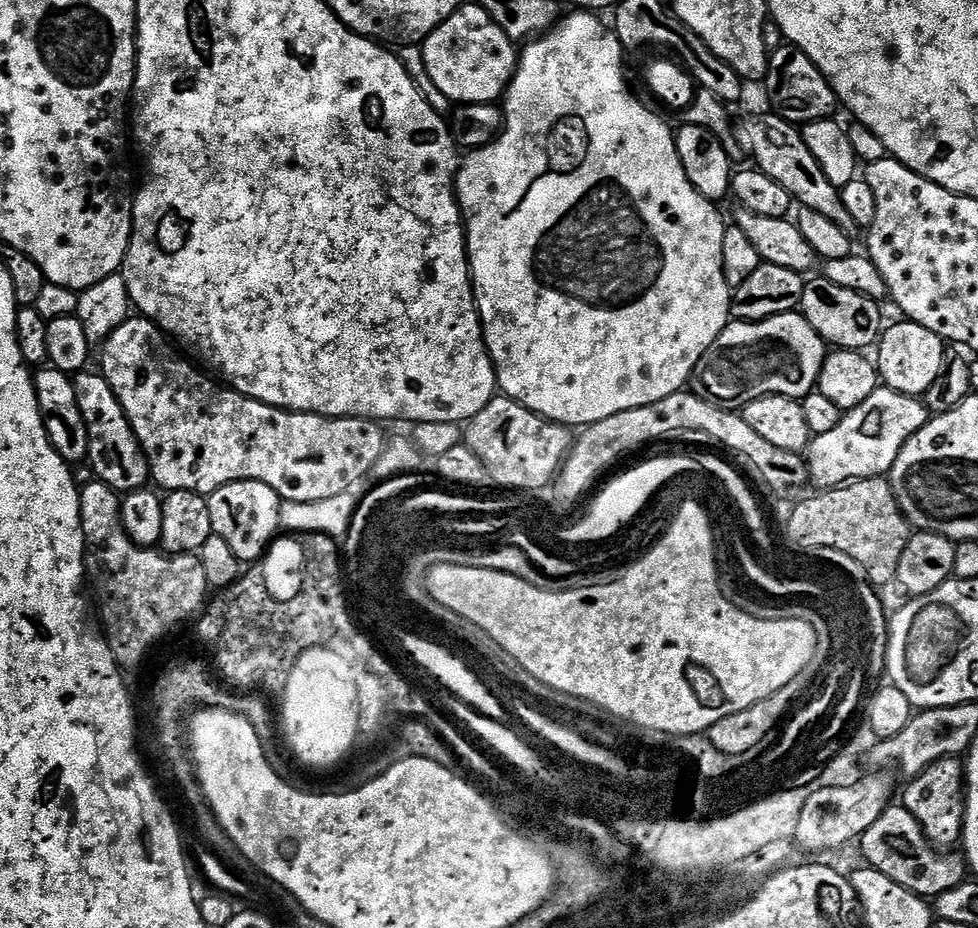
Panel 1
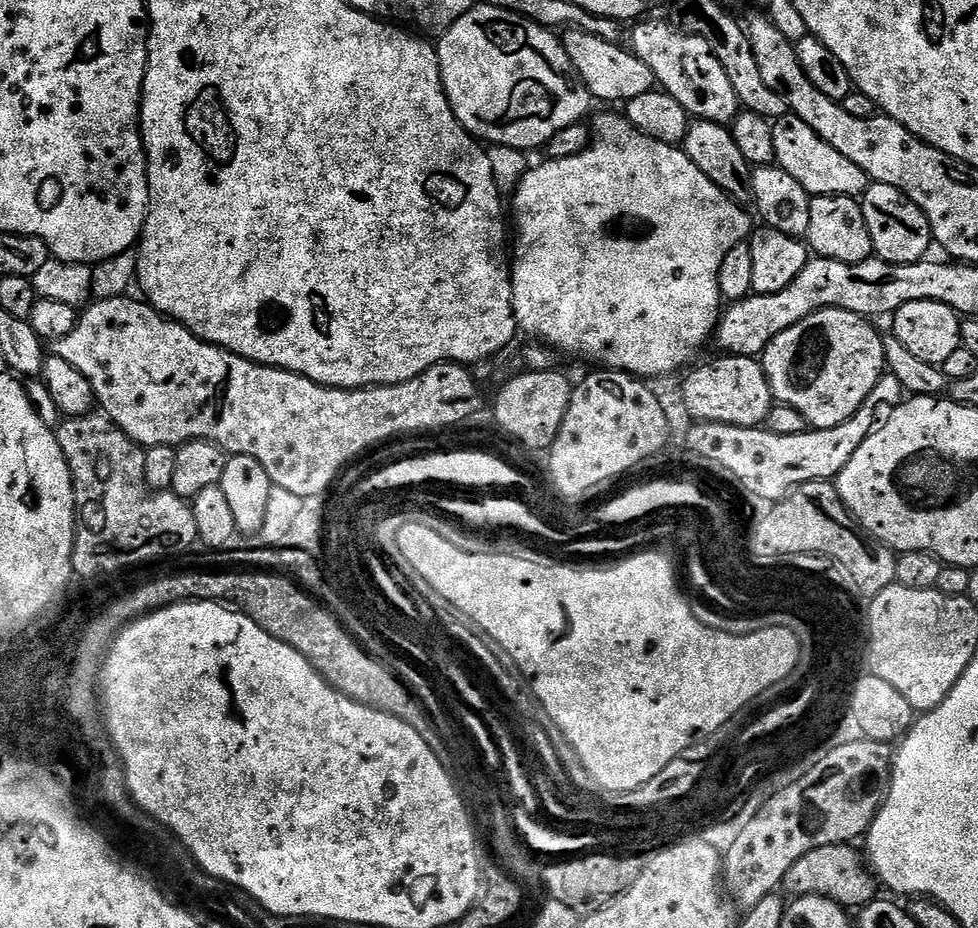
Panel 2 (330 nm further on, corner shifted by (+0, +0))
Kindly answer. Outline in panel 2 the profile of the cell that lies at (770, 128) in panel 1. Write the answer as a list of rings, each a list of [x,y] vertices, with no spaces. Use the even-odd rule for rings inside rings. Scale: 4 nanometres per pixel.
[[[652,18],[641,19],[633,32],[631,29],[630,48],[639,60],[650,66],[653,81],[663,91],[669,92],[686,109],[689,117],[731,125],[742,105],[734,94],[734,86],[730,86],[730,78],[726,78],[726,70],[722,70],[722,62],[718,62],[718,58],[712,53],[710,42],[706,42],[706,38],[701,36],[681,32],[671,23],[663,24],[660,20],[648,19]]]

